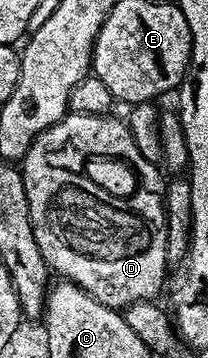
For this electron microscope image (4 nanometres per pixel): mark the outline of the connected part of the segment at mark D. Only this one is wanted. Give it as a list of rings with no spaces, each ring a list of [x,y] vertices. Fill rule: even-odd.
[[[67,113],[56,125],[52,125],[44,133],[35,137],[33,145],[28,149],[26,158],[21,160],[20,170],[24,181],[24,193],[28,193],[28,209],[32,217],[32,233],[36,237],[36,245],[40,245],[40,253],[44,261],[49,265],[51,272],[63,280],[75,283],[83,287],[96,301],[115,309],[124,309],[128,304],[135,303],[141,299],[153,300],[154,294],[162,287],[162,281],[166,277],[168,262],[166,259],[166,208],[164,206],[163,191],[164,178],[158,172],[158,163],[150,163],[145,160],[137,148],[136,141],[130,135],[127,124],[120,118],[110,119],[109,114],[105,115],[75,115]],[[82,135],[104,135],[117,138],[118,159],[129,163],[137,175],[141,190],[147,191],[146,196],[137,193],[132,196],[112,196],[103,193],[87,193],[82,199],[82,229],[68,229],[58,225],[60,213],[46,215],[46,205],[52,199],[50,191],[56,189],[54,181],[46,181],[46,162],[56,161],[65,147],[70,149],[78,148]]]

